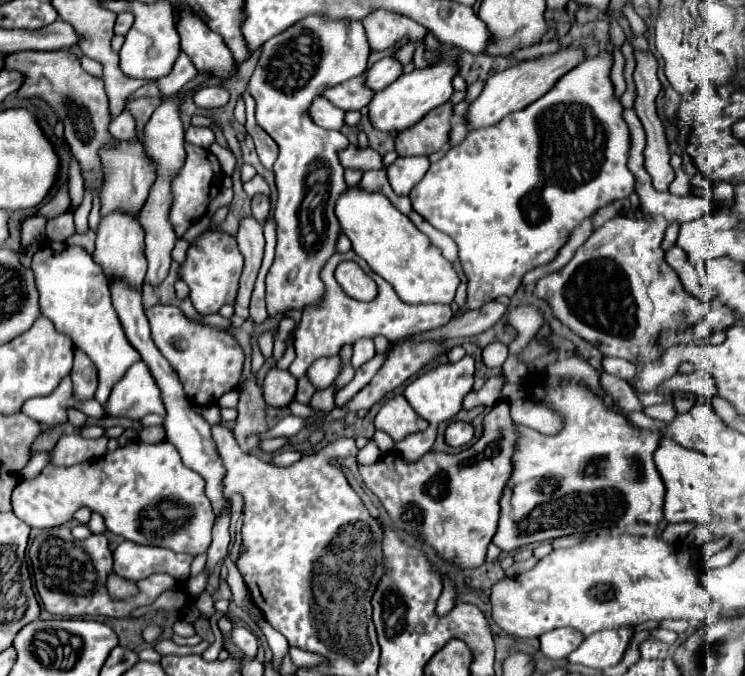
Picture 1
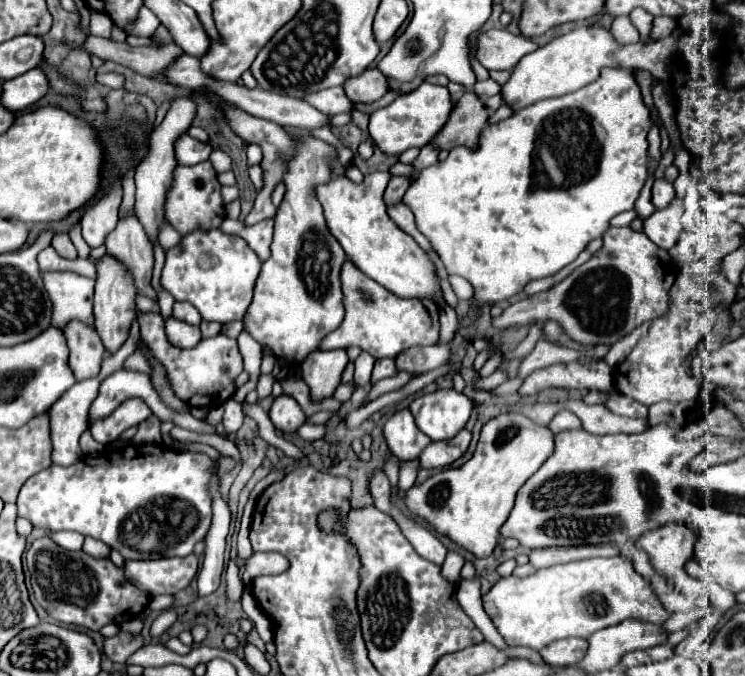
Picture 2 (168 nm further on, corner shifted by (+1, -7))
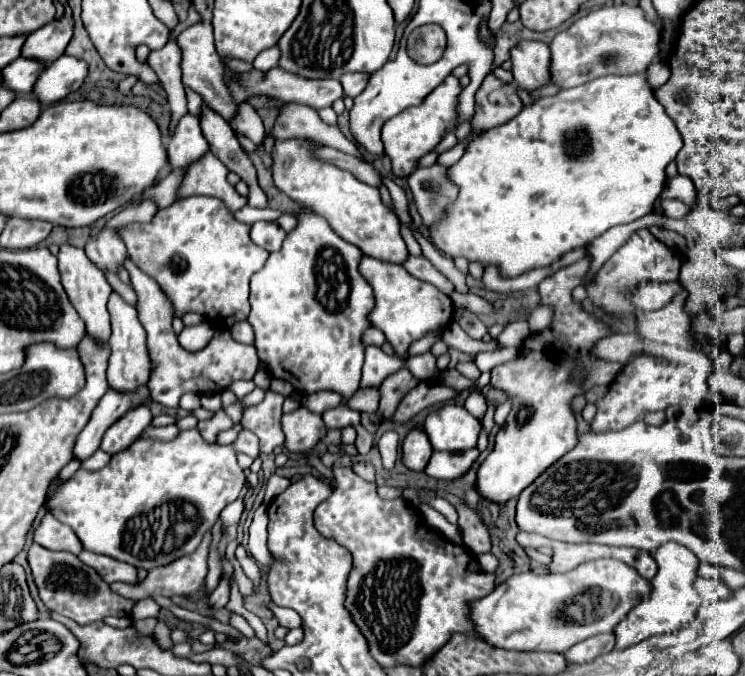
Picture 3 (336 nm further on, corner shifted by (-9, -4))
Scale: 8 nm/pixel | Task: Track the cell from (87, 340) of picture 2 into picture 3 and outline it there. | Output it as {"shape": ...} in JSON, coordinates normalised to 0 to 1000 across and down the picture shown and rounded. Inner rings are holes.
{"shape":[[[94,361],[81,364],[78,396],[81,396],[81,408],[83,408],[83,423],[97,447],[97,453],[102,456],[102,462],[107,464],[107,470],[115,479],[115,494],[123,497],[126,503],[134,503],[134,509],[142,509],[145,497],[148,497],[148,467],[142,459],[142,447],[145,447],[150,426],[142,417],[140,405],[129,396],[129,391],[123,391],[123,385],[118,385],[118,379],[110,367],[102,367]]]}

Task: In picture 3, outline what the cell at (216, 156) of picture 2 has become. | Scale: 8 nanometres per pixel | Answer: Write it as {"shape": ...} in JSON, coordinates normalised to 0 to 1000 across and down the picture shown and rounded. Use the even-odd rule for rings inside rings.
{"shape":[[[274,157],[271,172],[268,172],[268,186],[271,186],[271,195],[274,195],[279,213],[282,213],[282,225],[290,234],[295,234],[295,240],[309,254],[319,254],[322,263],[333,272],[333,278],[336,278],[333,305],[354,308],[357,287],[349,281],[349,275],[344,269],[344,251],[341,251],[336,234],[330,231],[330,225],[322,219],[319,204],[314,198],[314,192],[309,189],[309,183],[295,169],[290,169]]]}

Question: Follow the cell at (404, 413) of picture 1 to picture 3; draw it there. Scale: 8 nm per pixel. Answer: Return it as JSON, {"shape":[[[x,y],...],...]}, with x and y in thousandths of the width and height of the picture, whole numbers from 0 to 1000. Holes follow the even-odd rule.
{"shape":[[[564,630],[553,633],[540,654],[540,683],[550,695],[569,695],[580,675],[580,657]]]}

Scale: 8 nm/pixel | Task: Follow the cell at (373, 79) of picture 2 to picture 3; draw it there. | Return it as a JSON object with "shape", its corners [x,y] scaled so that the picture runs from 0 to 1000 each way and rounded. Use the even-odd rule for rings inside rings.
{"shape":[[[478,107],[478,109],[464,109],[456,115],[459,121],[459,130],[462,130],[462,139],[470,142],[470,145],[478,145],[494,124],[497,118],[497,109],[491,107]]]}

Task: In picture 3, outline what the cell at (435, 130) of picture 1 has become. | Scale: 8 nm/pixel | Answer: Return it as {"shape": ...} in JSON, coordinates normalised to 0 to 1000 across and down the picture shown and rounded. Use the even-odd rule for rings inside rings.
{"shape":[[[658,109],[639,136],[639,169],[631,180],[634,195],[652,195],[687,178],[701,157],[690,124],[677,124]]]}

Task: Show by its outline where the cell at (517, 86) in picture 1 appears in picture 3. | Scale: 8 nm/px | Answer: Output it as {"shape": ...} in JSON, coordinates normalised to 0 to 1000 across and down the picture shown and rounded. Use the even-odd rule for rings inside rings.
{"shape":[[[811,9],[776,27],[762,44],[744,53],[738,65],[738,124],[768,130],[813,109],[864,107],[883,80],[886,50],[864,27],[859,9]]]}

